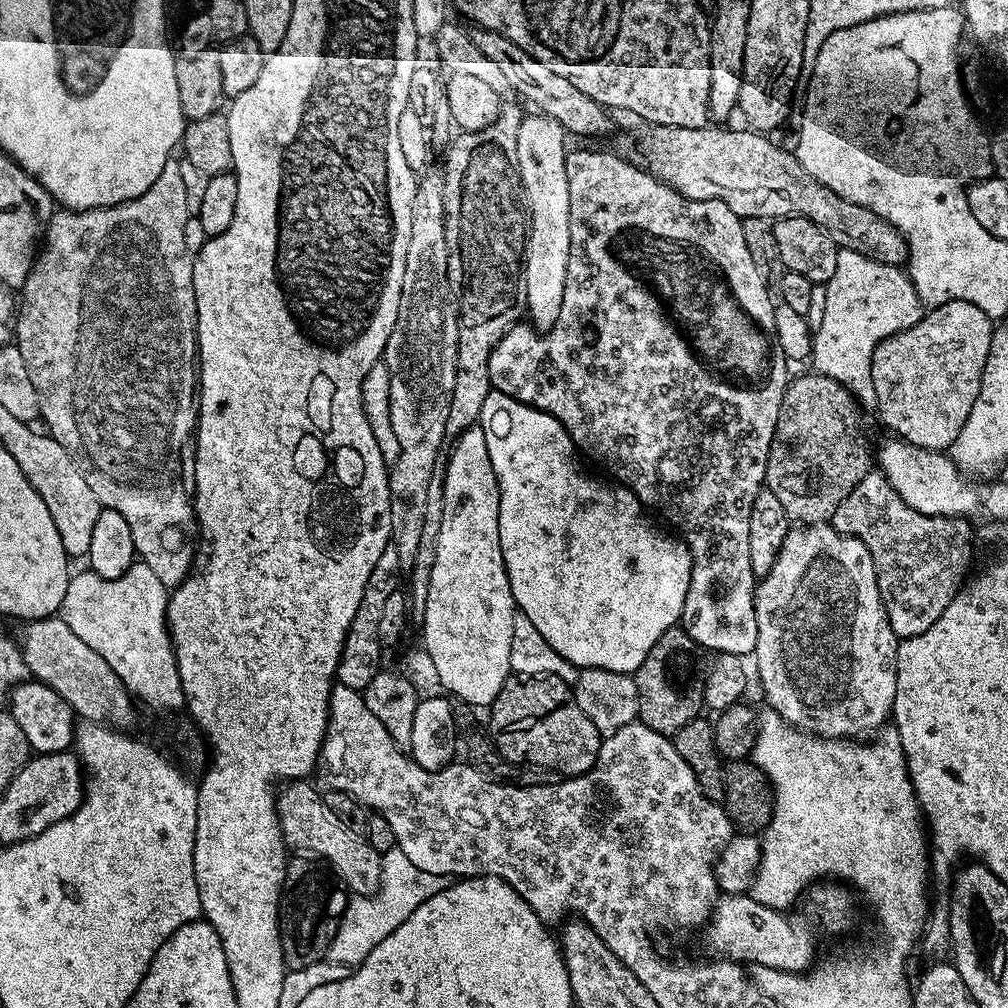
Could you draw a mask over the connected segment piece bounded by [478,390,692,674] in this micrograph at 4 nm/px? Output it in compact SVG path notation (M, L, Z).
M493 390L488 393L486 402L482 402L482 414L478 427L486 434L486 450L490 450L490 462L494 466L494 474L500 491L498 534L502 546L502 558L510 578L510 590L516 599L517 609L520 609L521 615L535 626L535 629L542 634L554 651L577 668L586 669L599 666L610 671L635 673L638 665L646 658L650 646L654 646L654 642L658 642L658 638L662 638L665 630L673 627L679 621L680 611L686 602L686 590L690 586L692 551L689 550L683 539L659 532L648 521L649 513L629 488L623 486L607 488L602 481L587 476L580 469L579 462L576 461L577 453L574 451L570 434L562 426L562 422L558 422L558 418L537 408L532 408L521 400L515 400L512 396Z

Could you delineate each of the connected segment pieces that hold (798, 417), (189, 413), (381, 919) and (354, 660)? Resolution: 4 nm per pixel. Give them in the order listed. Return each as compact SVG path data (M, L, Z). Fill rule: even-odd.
M811 374L812 376L800 376L791 381L784 390L782 398L782 406L778 410L778 422L776 423L776 438L773 440L770 450L768 451L768 475L766 477L767 491L773 492L778 497L778 502L782 502L782 510L786 510L789 521L795 522L797 525L806 524L823 524L831 521L834 510L838 510L838 506L842 502L842 498L846 498L846 494L850 494L850 490L854 490L854 486L858 486L858 482L862 482L862 478L866 478L866 474L873 471L874 468L874 452L868 449L868 440L864 437L864 432L860 429L860 414L862 408L857 403L855 396L852 395L843 384L835 381L834 378L822 376L819 374Z
M173 158L162 166L162 174L146 190L146 194L135 196L121 204L109 208L91 208L81 212L60 210L48 221L48 228L42 237L36 261L23 288L18 292L18 311L14 321L14 346L26 362L26 374L34 382L38 394L38 416L48 435L65 447L66 454L77 464L87 485L94 490L94 495L101 508L118 510L130 526L134 537L136 555L150 570L154 570L158 582L169 590L179 588L192 571L194 563L194 533L197 531L196 514L192 510L189 489L176 477L182 468L182 460L176 457L176 448L189 443L198 419L198 353L196 351L196 299L194 298L194 256L186 248L183 227L189 218L186 206L186 186L182 183L180 160Z
M398 847L383 853L380 865L380 889L373 896L353 895L344 908L336 937L332 939L332 947L328 950L329 961L355 969L370 954L370 950L374 950L382 938L394 934L394 930L398 930L398 926L402 926L402 922L406 922L406 918L410 918L410 914L414 914L414 910L418 910L426 898L438 894L450 883L447 876L418 870L418 866L414 866L414 862L410 862L410 858Z
M388 543L386 550L378 557L378 563L370 574L370 582L366 582L366 590L362 594L362 602L358 602L358 614L354 614L354 622L350 622L350 630L344 639L342 654L338 662L336 680L351 688L362 690L370 686L370 678L381 671L380 652L382 645L378 638L378 622L382 618L382 609L385 608L390 594L394 594L402 584L402 569L400 567L400 555L398 550Z

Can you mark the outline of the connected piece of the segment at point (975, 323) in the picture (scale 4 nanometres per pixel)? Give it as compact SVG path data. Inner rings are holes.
M951 300L929 307L916 325L885 338L873 352L872 382L877 395L875 411L880 412L885 426L892 431L889 433L931 452L951 449L954 438L958 438L958 430L966 426L966 418L970 418L970 410L974 410L993 331L994 321L982 314L978 306Z

